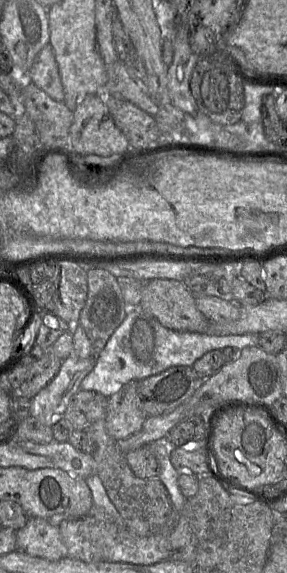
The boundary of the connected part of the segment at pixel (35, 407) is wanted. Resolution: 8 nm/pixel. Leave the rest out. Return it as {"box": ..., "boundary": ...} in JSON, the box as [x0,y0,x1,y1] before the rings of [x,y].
{"box":[30,354,95,427],"boundary":[[[72,354],[62,360],[56,376],[31,399],[30,416],[49,427],[60,421],[82,380],[94,368],[95,360],[95,356],[80,359]]]}

